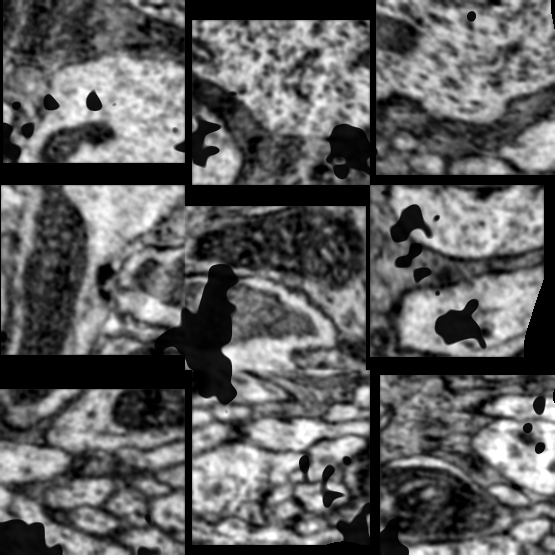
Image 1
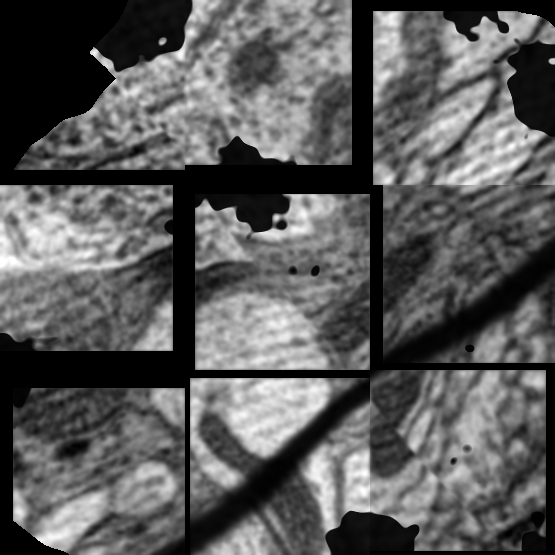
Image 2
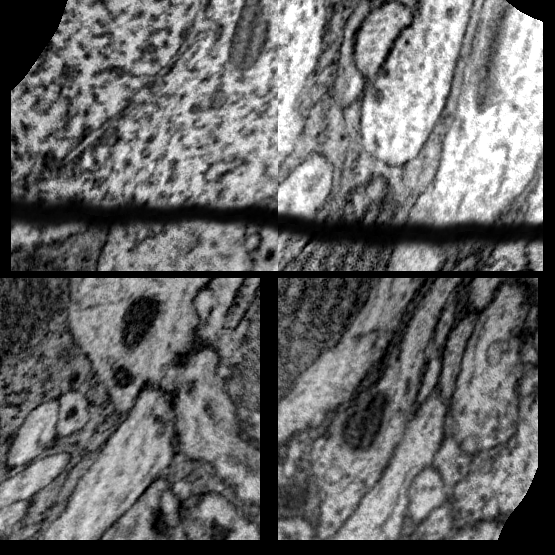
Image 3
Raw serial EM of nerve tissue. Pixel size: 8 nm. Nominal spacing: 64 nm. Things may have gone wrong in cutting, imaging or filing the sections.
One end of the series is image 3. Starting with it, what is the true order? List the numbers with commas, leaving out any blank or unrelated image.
3, 1, 2

